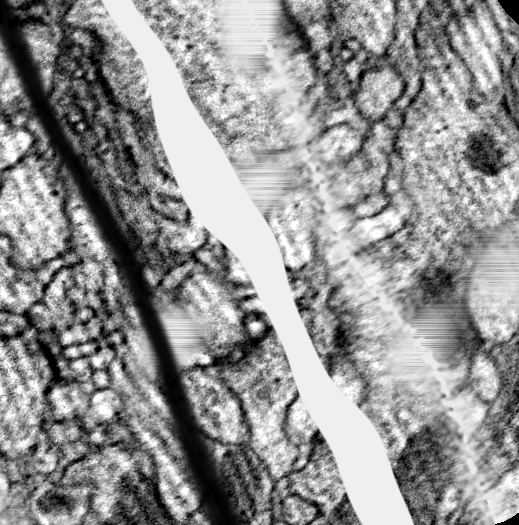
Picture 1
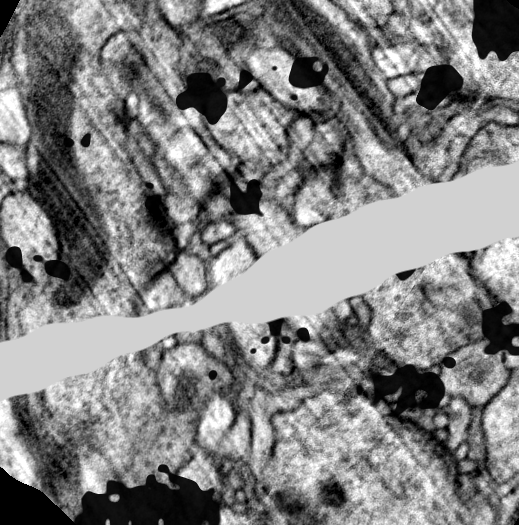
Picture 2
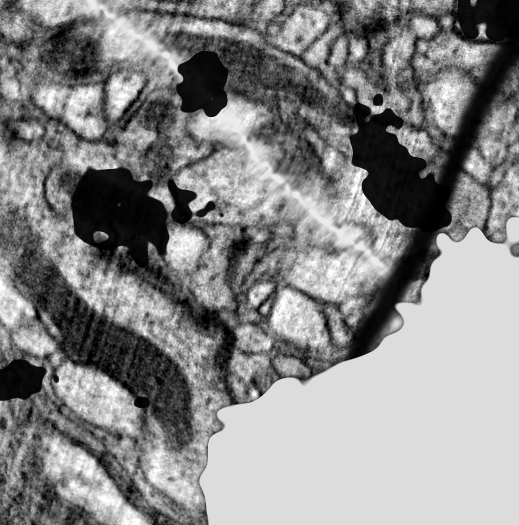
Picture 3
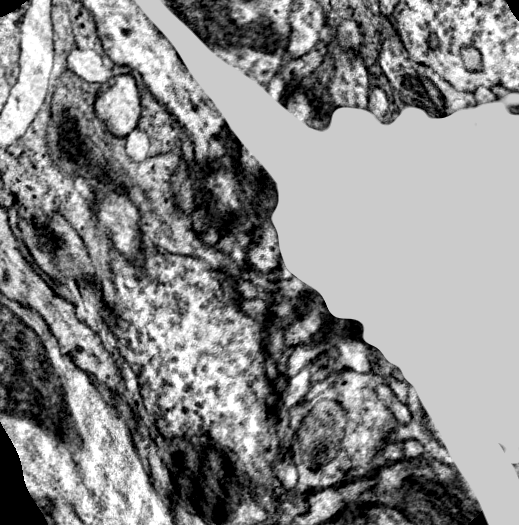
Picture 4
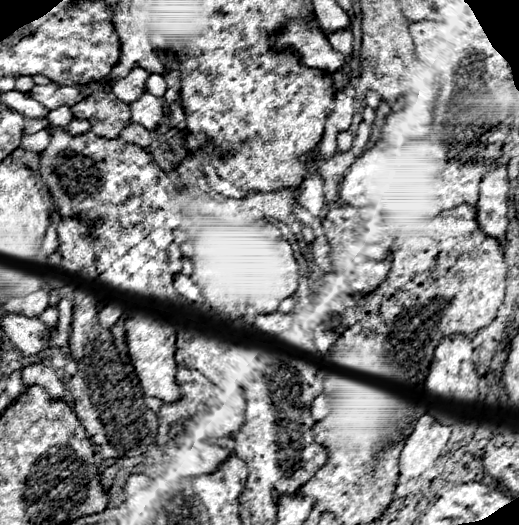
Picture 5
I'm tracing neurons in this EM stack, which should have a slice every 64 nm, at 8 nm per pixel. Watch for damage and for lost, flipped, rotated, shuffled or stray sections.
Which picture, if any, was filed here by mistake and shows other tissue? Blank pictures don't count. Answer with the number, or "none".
4

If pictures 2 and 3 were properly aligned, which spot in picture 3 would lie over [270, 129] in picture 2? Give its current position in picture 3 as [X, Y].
[254, 180]

